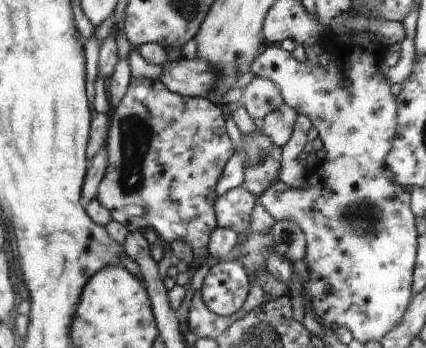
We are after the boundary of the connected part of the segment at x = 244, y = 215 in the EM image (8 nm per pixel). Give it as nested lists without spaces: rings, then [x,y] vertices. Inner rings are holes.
[[[245,188],[229,190],[215,200],[215,217],[221,228],[231,228],[235,234],[246,232],[251,226],[251,214],[257,204]]]

